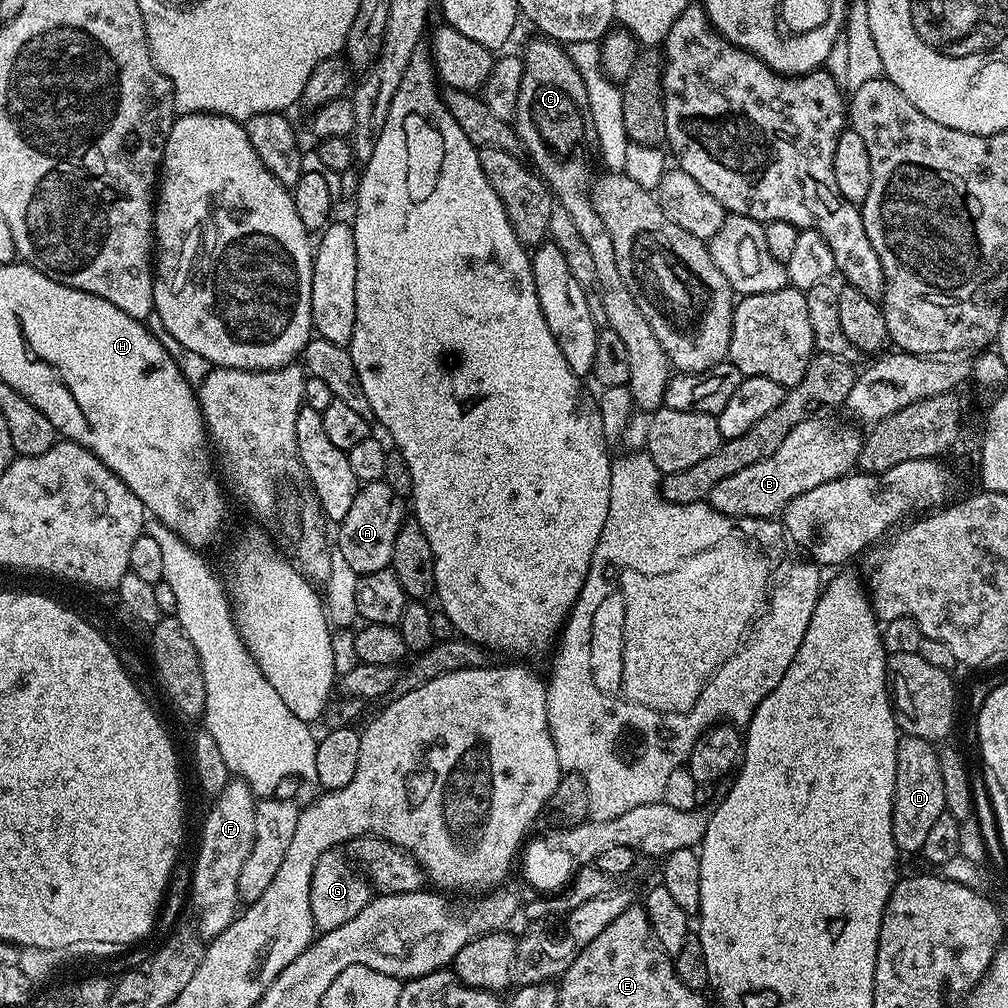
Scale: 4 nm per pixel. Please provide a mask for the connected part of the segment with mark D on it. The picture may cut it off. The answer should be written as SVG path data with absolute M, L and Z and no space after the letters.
M901 735L896 742L896 785L894 786L894 842L901 853L916 852L923 849L926 838L934 822L942 813L944 795L942 794L942 770L940 753L933 741L917 736Z

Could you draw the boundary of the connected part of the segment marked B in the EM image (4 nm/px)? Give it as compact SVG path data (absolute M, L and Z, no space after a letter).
M813 418L806 422L798 422L798 426L794 426L794 430L786 434L782 446L778 446L778 450L770 454L770 458L762 458L762 462L754 462L754 466L746 466L746 470L738 470L738 474L722 478L722 482L718 482L714 490L710 490L707 503L711 504L714 510L731 516L733 520L763 522L779 517L785 506L798 494L806 494L806 490L814 490L814 486L822 486L822 482L849 475L860 463L861 433L856 433L852 428L831 428L822 421L823 419Z

